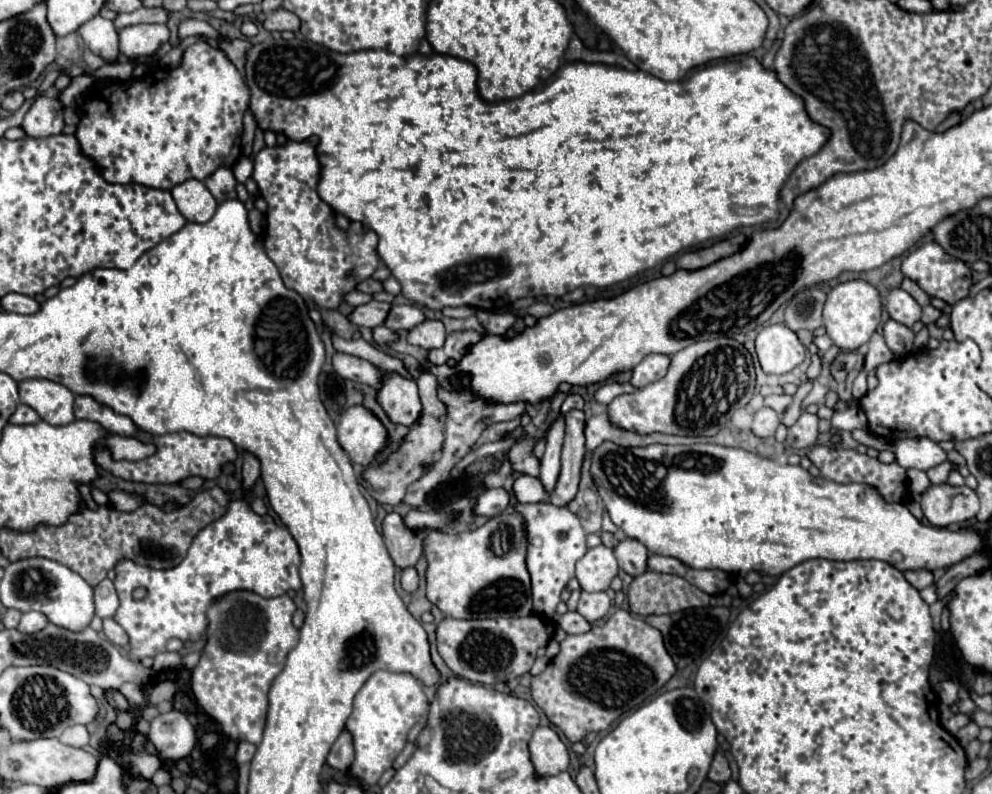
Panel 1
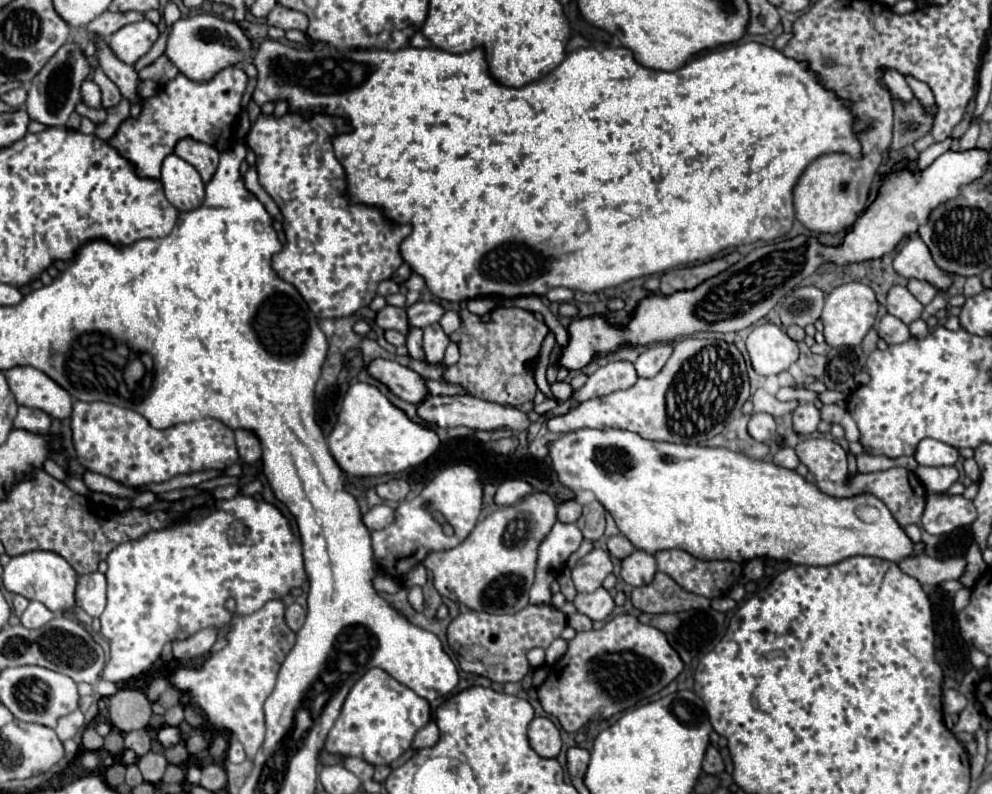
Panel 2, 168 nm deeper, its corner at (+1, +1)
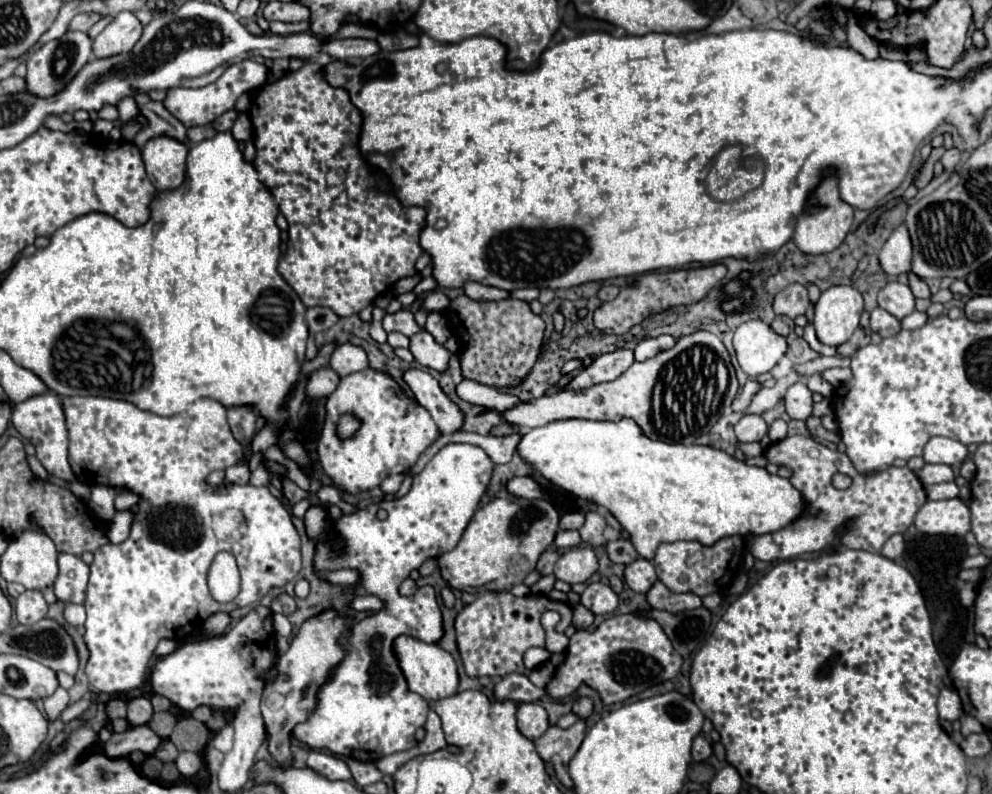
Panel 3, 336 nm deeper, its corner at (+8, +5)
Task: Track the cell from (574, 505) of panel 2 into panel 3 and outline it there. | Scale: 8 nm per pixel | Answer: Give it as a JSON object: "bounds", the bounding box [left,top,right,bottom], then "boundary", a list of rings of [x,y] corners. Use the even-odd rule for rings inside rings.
{"bounds":[560,513,584,529],"boundary":[[[566,513],[560,517],[560,529],[580,529],[584,525],[584,513]]]}

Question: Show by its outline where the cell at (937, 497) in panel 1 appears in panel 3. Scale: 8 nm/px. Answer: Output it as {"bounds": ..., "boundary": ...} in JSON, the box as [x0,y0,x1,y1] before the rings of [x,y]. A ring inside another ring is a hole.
{"bounds":[914,499,970,537],"boundary":[[[960,499],[926,501],[914,525],[926,535],[956,535],[964,537],[970,531],[970,509]]]}

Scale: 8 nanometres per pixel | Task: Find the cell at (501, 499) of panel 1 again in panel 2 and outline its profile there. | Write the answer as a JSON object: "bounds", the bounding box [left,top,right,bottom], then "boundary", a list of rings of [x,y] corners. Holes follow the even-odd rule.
{"bounds":[493,479,533,505],"boundary":[[[509,479],[509,481],[503,481],[497,487],[497,493],[495,493],[493,501],[497,505],[515,505],[523,497],[527,497],[529,493],[533,493],[533,487],[529,483],[519,481],[519,479]]]}

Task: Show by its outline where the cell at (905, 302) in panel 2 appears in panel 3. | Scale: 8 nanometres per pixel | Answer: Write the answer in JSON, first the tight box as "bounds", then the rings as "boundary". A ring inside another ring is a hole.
{"bounds":[878,283,914,319],"boundary":[[[888,283],[878,293],[878,305],[892,313],[896,319],[904,319],[914,311],[914,295],[904,283]]]}

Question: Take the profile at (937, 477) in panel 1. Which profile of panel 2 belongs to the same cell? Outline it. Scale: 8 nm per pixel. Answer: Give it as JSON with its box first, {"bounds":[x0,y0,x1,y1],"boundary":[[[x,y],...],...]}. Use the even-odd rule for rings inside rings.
{"bounds":[915,467,959,493],"boundary":[[[923,467],[915,469],[915,475],[929,493],[945,493],[959,477],[955,467]]]}

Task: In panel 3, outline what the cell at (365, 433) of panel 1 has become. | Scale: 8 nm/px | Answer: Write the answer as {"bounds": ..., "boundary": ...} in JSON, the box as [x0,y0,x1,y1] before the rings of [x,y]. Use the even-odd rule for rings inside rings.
{"bounds":[318,369,438,495],"boundary":[[[366,369],[342,377],[336,391],[326,399],[326,421],[318,441],[318,461],[340,491],[356,495],[378,487],[388,475],[406,473],[438,435],[430,413],[420,407],[414,397],[408,397],[406,391],[402,393],[400,385],[388,373]],[[344,413],[360,417],[362,427],[354,437],[342,441],[336,437],[336,421]]]}

